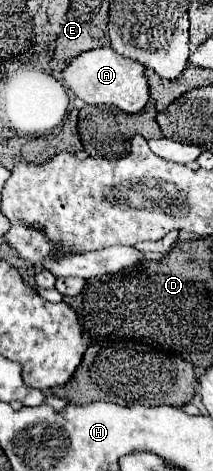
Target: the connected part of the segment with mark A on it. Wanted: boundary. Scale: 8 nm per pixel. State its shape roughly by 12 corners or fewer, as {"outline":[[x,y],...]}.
{"outline":[[110,45],[62,71],[88,105],[138,113],[148,103],[144,65]]}

